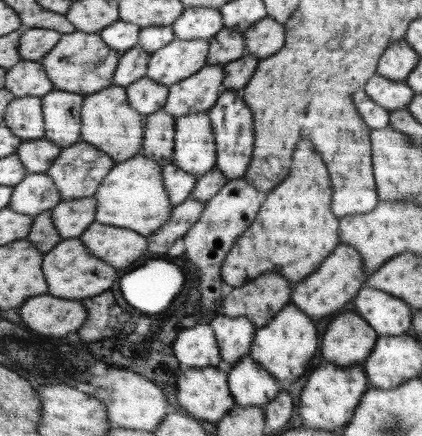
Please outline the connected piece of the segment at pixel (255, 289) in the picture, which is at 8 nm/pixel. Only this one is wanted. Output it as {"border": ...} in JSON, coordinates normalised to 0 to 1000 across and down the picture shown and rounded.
{"border":[[[621,626],[583,654],[552,661],[526,697],[519,716],[540,727],[588,727],[602,745],[626,752],[668,709],[692,693],[692,654],[678,640],[645,626]]]}

